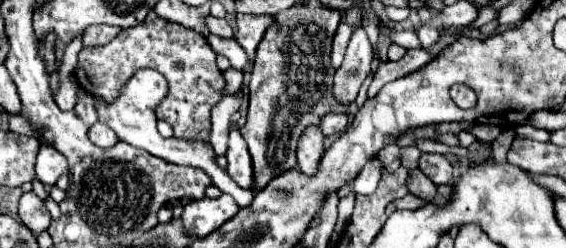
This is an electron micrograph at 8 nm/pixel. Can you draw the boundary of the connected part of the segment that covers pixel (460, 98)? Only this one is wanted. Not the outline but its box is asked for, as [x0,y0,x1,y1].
[450,83,476,109]

